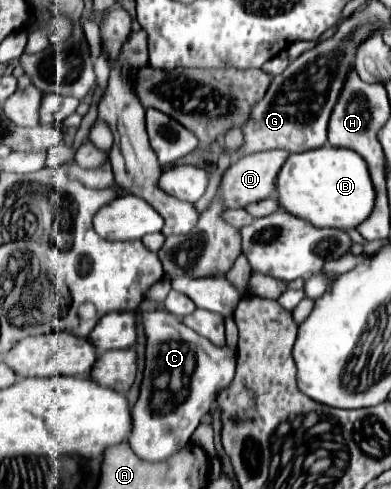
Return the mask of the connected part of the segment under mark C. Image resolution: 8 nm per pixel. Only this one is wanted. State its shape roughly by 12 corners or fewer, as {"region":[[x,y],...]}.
{"region":[[146,311],[128,443],[160,463],[234,379],[236,351]]}

